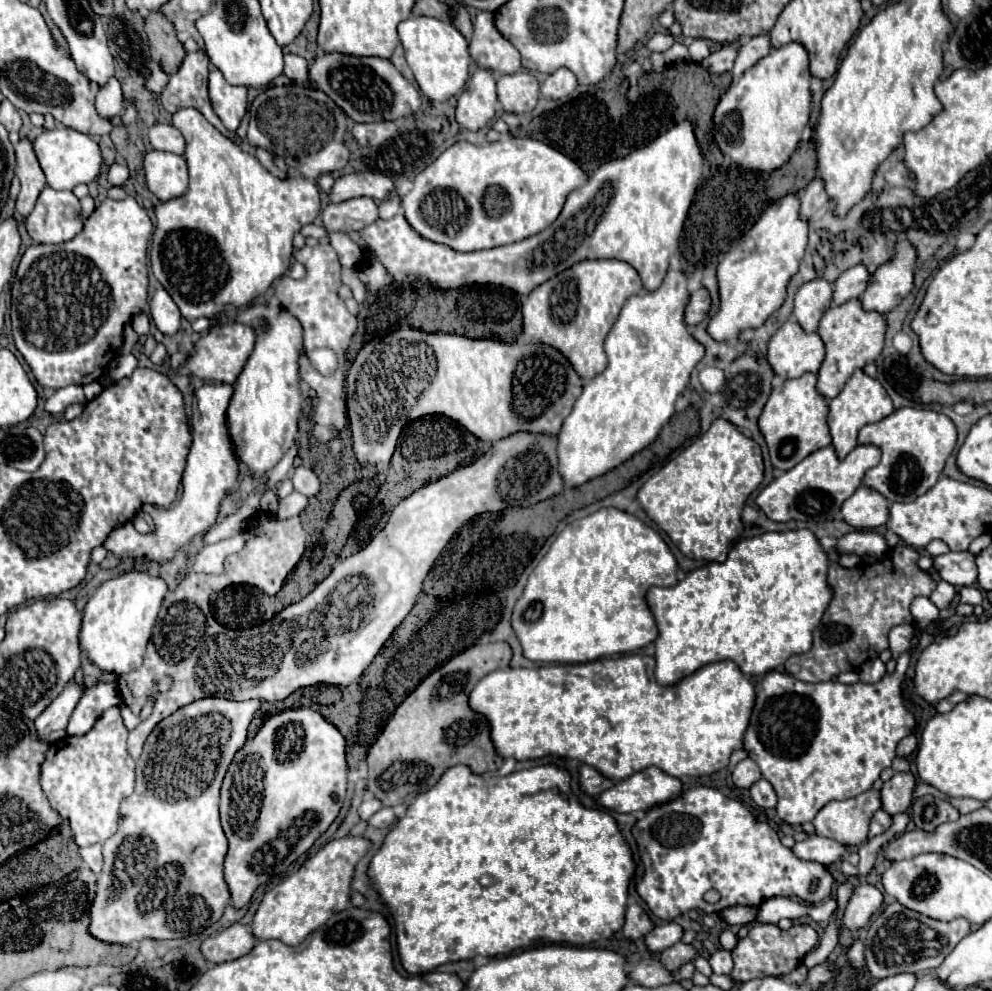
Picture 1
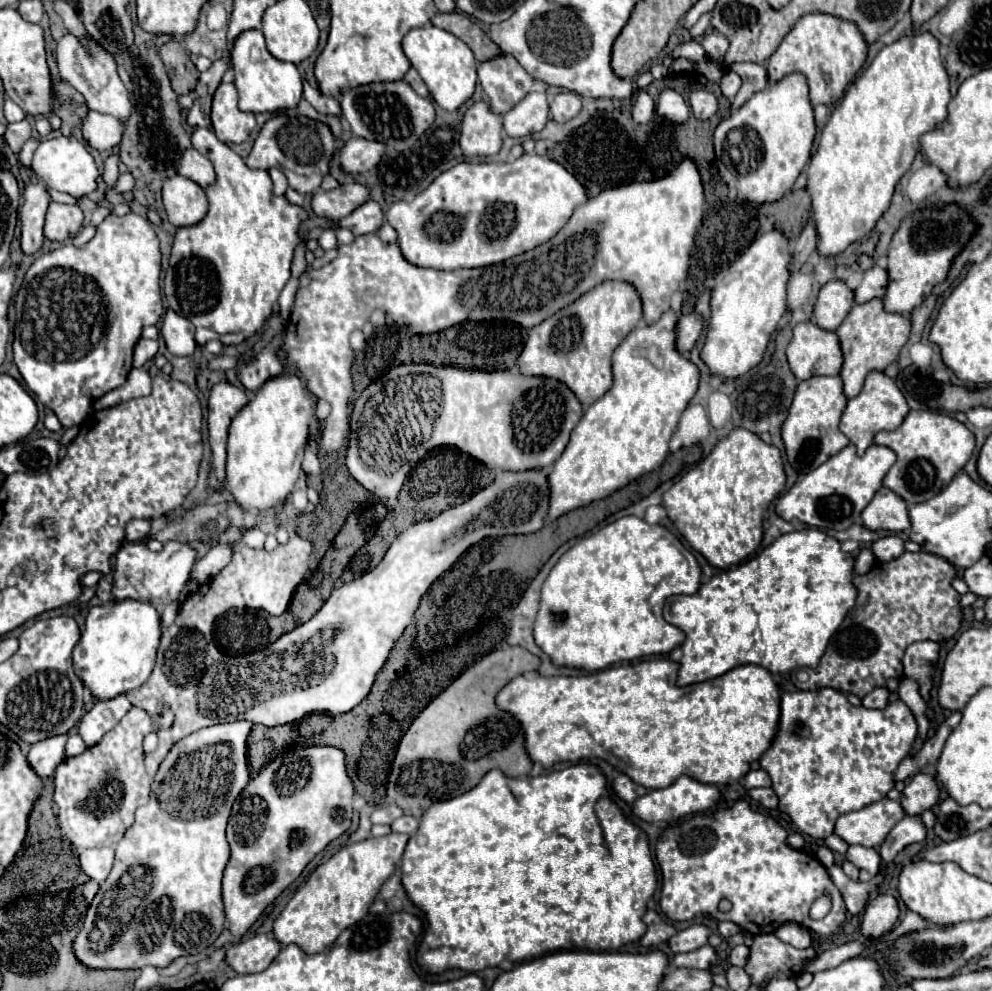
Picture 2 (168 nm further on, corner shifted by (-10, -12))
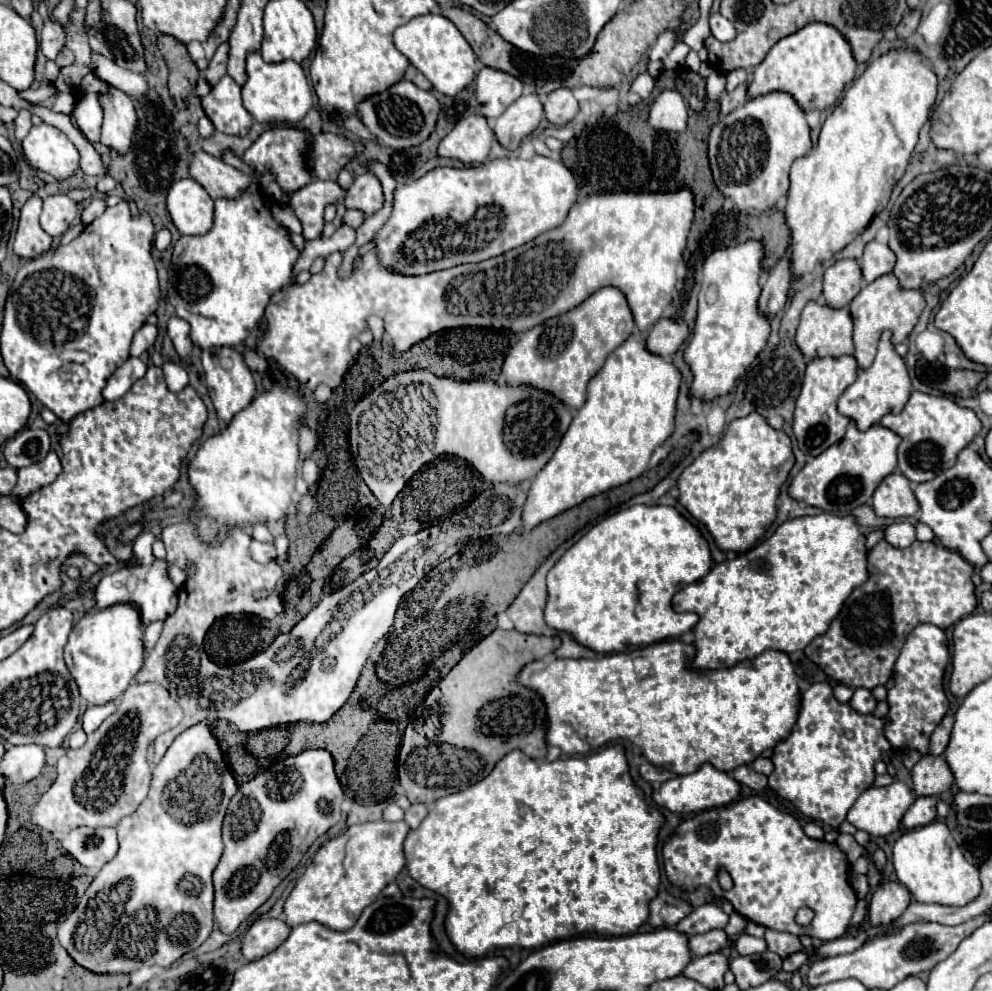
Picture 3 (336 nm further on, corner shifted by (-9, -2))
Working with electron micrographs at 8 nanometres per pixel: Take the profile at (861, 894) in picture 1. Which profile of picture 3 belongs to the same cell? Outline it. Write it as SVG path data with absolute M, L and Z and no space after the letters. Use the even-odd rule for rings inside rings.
M880 883L868 901L868 917L872 925L888 925L896 921L910 905L910 891L900 883Z

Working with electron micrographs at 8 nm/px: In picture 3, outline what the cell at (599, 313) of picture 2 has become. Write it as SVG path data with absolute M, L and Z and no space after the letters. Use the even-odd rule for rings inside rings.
M602 287L578 307L524 331L520 341L506 355L502 375L510 385L526 383L546 389L570 409L580 409L586 401L590 377L602 369L606 357L634 333L634 329L634 317L624 293L614 287Z

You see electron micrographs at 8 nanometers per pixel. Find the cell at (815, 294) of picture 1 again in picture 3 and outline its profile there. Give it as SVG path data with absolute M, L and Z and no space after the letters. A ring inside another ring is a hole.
M840 259L824 273L824 299L826 305L834 309L848 307L850 301L858 295L858 291L866 285L862 279L860 267L854 259Z

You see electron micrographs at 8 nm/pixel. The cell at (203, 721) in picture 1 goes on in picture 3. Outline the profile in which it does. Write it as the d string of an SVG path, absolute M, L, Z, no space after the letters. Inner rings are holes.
M202 721L198 725L192 725L190 729L186 729L182 735L178 735L174 739L174 743L168 747L166 755L160 759L160 763L154 767L152 771L152 785L148 791L148 797L140 803L140 807L130 815L124 817L118 823L118 841L120 841L120 849L118 855L108 861L100 873L94 877L94 881L90 883L90 887L86 889L82 901L78 903L78 907L70 913L70 917L60 923L58 927L58 939L62 943L62 947L70 953L70 957L82 965L88 971L94 973L132 973L134 969L142 967L142 965L160 965L160 967L168 967L172 965L176 959L180 959L184 953L198 949L212 933L214 929L214 885L212 885L212 873L222 857L222 819L226 813L226 807L232 799L232 795L238 791L234 773L230 771L226 757L220 749L220 743L214 735L214 723L212 721Z

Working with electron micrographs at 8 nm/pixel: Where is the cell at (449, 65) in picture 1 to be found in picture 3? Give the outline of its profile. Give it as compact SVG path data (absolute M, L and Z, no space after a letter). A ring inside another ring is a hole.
M420 15L394 31L394 45L442 95L458 95L476 77L476 55L456 25L442 15Z

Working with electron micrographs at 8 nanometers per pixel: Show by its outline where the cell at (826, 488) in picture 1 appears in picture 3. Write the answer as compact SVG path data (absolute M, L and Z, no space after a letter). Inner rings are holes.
M850 423L842 441L834 443L804 465L804 469L792 479L788 495L826 513L840 517L850 515L852 509L868 503L878 483L896 469L896 447L900 441L902 439L896 433L878 423L868 431L858 431L856 423Z

